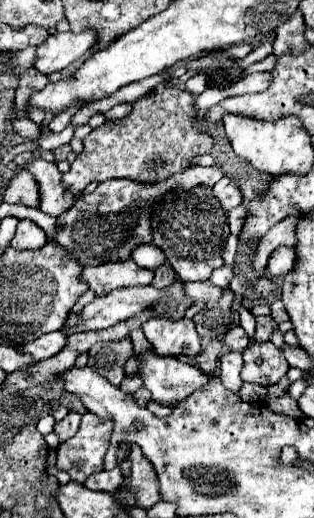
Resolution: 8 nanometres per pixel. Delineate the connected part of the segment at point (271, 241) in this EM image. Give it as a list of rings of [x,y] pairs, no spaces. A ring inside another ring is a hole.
[[[288,216],[288,218],[280,220],[280,222],[278,222],[274,228],[270,228],[270,232],[266,232],[266,236],[258,242],[256,250],[250,254],[250,258],[252,258],[252,268],[254,268],[258,274],[264,272],[270,254],[272,254],[278,246],[294,246],[294,244],[296,244],[296,238],[294,238],[296,222],[298,222],[298,218],[294,218],[294,216]]]

